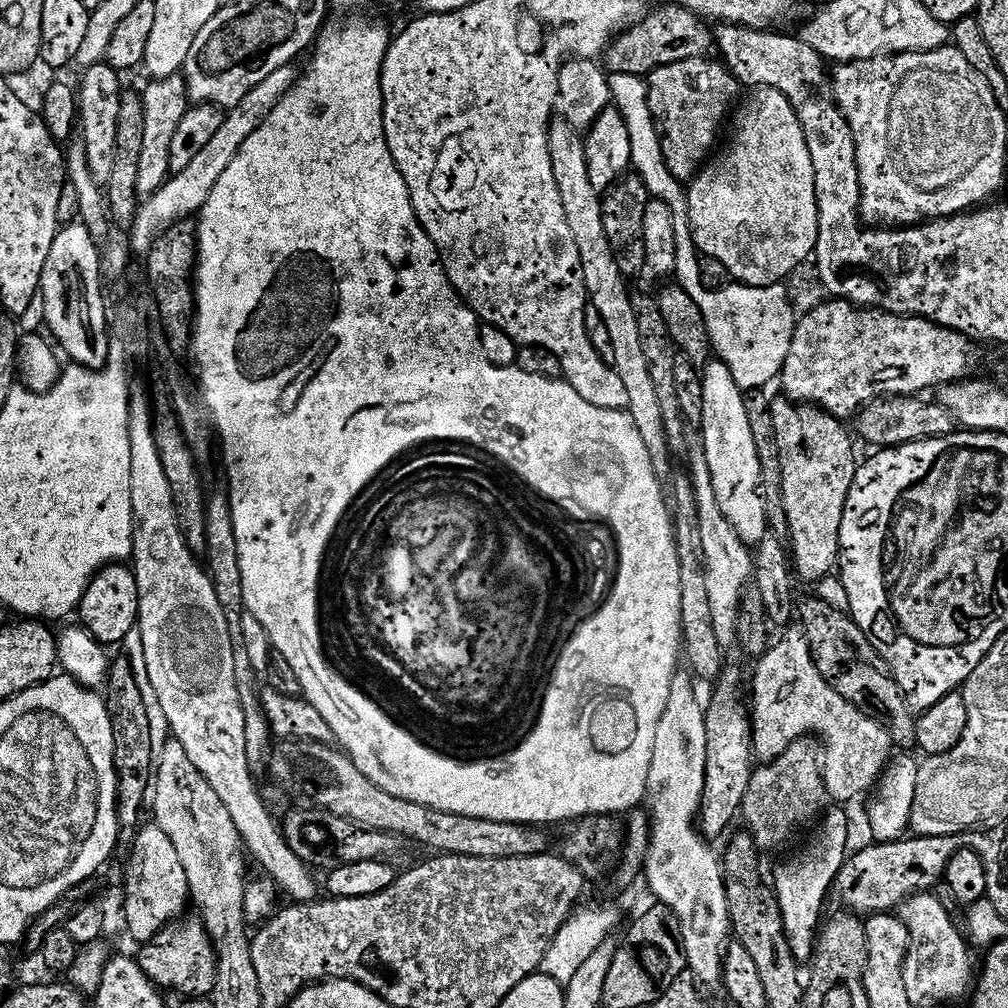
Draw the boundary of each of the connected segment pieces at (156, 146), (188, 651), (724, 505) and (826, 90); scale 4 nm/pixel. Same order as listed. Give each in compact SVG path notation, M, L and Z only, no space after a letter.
M177 74L166 80L152 80L148 89L143 89L144 117L146 126L142 134L142 162L138 162L138 194L142 198L153 196L170 179L170 144L182 118L186 118L190 107L188 81Z
M202 566L166 568L164 580L160 578L158 582L146 582L146 586L138 584L138 598L138 631L142 638L146 670L150 674L150 686L154 686L154 694L158 694L158 702L162 702L162 714L166 714L171 735L185 747L194 766L210 782L218 798L221 798L238 827L245 851L251 859L260 864L267 873L265 875L283 893L285 891L293 903L305 906L315 903L319 899L318 886L308 870L309 865L290 848L281 827L277 822L275 824L266 808L252 776L254 770L247 758L245 714L236 684L230 622L226 622L222 602L218 602L218 594L214 594L212 577Z
M712 363L704 372L704 460L712 479L710 487L717 495L722 514L729 519L741 541L747 546L759 546L770 532L770 512L764 509L764 496L760 493L760 455L758 446L754 446L754 433L750 431L748 402L727 366Z
M719 25L714 32L714 42L717 51L721 52L721 59L730 68L739 83L749 89L770 88L776 89L790 102L794 111L798 114L800 124L806 134L807 148L810 150L811 161L814 163L816 201L819 204L819 214L822 218L828 216L848 216L849 225L857 225L860 220L863 192L860 188L860 171L857 168L856 143L853 140L853 132L844 130L828 130L834 128L834 124L842 124L838 118L834 118L832 110L835 103L835 95L831 77L826 74L826 62L817 54L808 43L792 34L776 34L774 30L743 28L740 25Z

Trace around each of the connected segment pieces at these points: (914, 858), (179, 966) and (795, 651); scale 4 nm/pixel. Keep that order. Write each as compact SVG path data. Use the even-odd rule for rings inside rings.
M967 835L912 836L901 841L878 842L857 856L851 855L833 884L833 897L849 911L862 916L888 914L916 894L931 891L945 877L951 858L968 847ZM862 862L862 866L859 866Z
M196 918L188 919L176 921L163 928L149 944L138 950L140 952L136 954L136 961L157 989L181 992L187 998L207 999L215 990L214 952L203 923Z
M795 630L789 631L788 637L785 640L780 640L776 645L774 643L771 645L770 650L765 651L763 655L759 657L760 665L756 668L756 680L752 684L752 702L750 698L750 706L752 709L752 721L753 721L753 755L755 759L761 764L765 765L772 763L777 760L778 757L786 753L791 745L799 743L802 739L807 736L805 734L811 731L818 732L820 735L824 736L826 740L826 750L822 756L822 767L824 770L824 781L826 782L826 788L828 790L828 795L833 801L844 802L840 800L856 800L860 795L865 792L865 794L871 793L875 789L876 785L880 783L880 777L884 774L884 769L888 767L890 761L893 759L894 751L894 741L892 738L892 733L880 723L879 720L875 720L870 716L865 715L864 712L859 711L852 703L846 702L844 698L824 678L817 668L816 659L812 657L812 647L808 644L807 635L803 631L794 632Z

